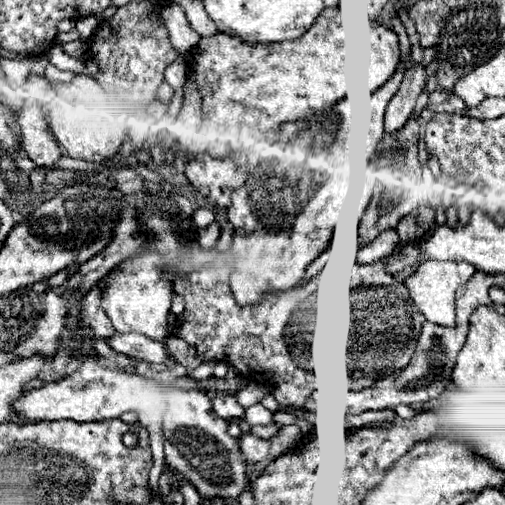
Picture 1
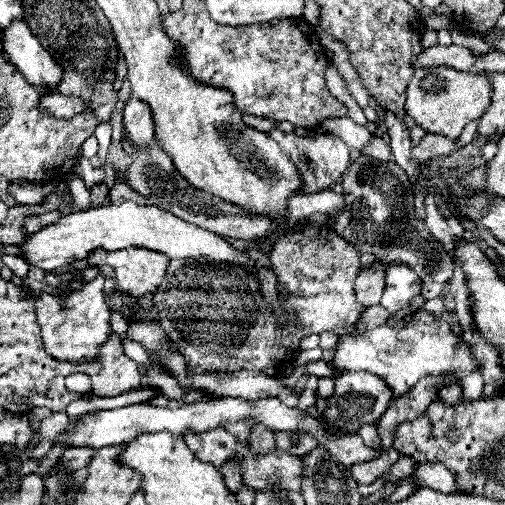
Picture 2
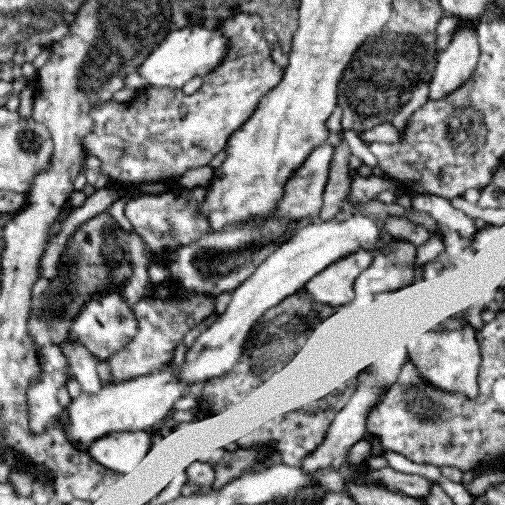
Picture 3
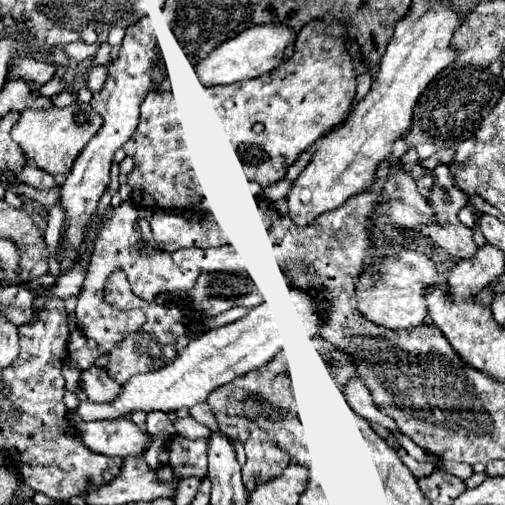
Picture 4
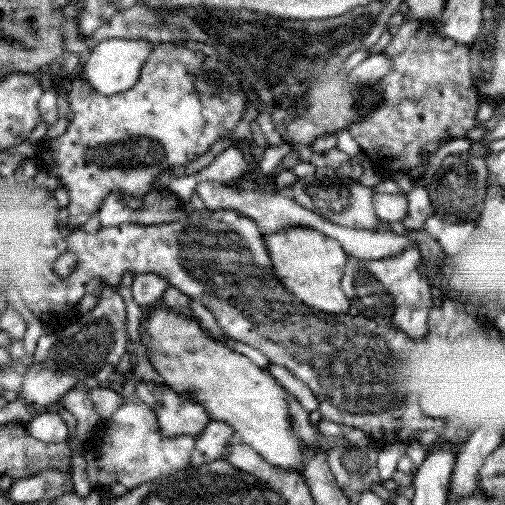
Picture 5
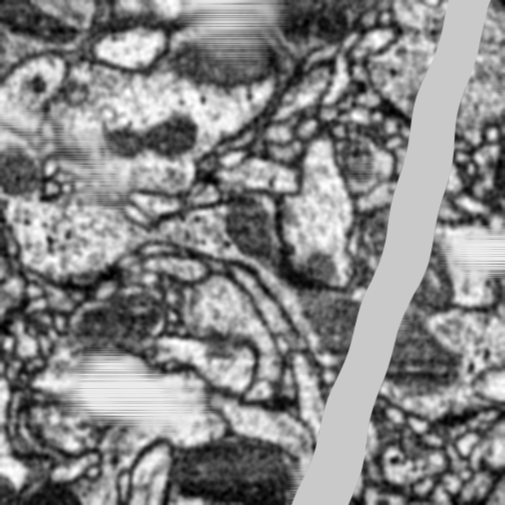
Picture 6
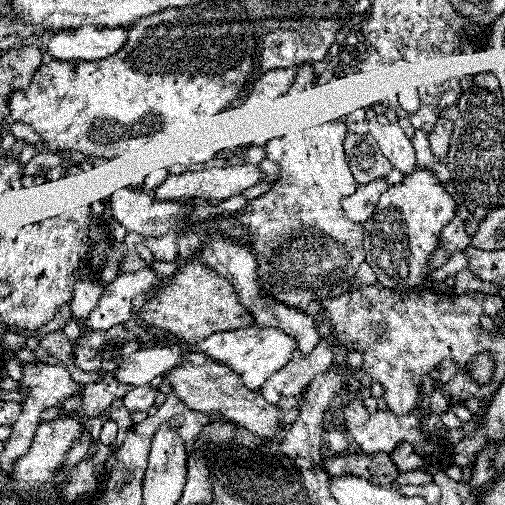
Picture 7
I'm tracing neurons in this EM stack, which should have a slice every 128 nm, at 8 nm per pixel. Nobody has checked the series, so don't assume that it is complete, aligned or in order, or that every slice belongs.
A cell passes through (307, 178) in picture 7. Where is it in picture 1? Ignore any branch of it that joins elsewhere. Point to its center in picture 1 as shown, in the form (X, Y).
(434, 286)

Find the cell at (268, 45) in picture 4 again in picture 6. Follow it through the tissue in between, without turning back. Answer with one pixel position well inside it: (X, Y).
(137, 48)

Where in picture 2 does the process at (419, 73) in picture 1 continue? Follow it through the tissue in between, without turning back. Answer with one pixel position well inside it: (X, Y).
(136, 117)

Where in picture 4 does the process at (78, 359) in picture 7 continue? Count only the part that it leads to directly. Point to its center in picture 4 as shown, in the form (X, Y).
(155, 346)

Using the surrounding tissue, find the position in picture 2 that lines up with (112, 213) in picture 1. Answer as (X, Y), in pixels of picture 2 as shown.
(419, 187)

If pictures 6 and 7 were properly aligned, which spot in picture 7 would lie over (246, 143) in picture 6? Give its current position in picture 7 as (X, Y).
(247, 149)

